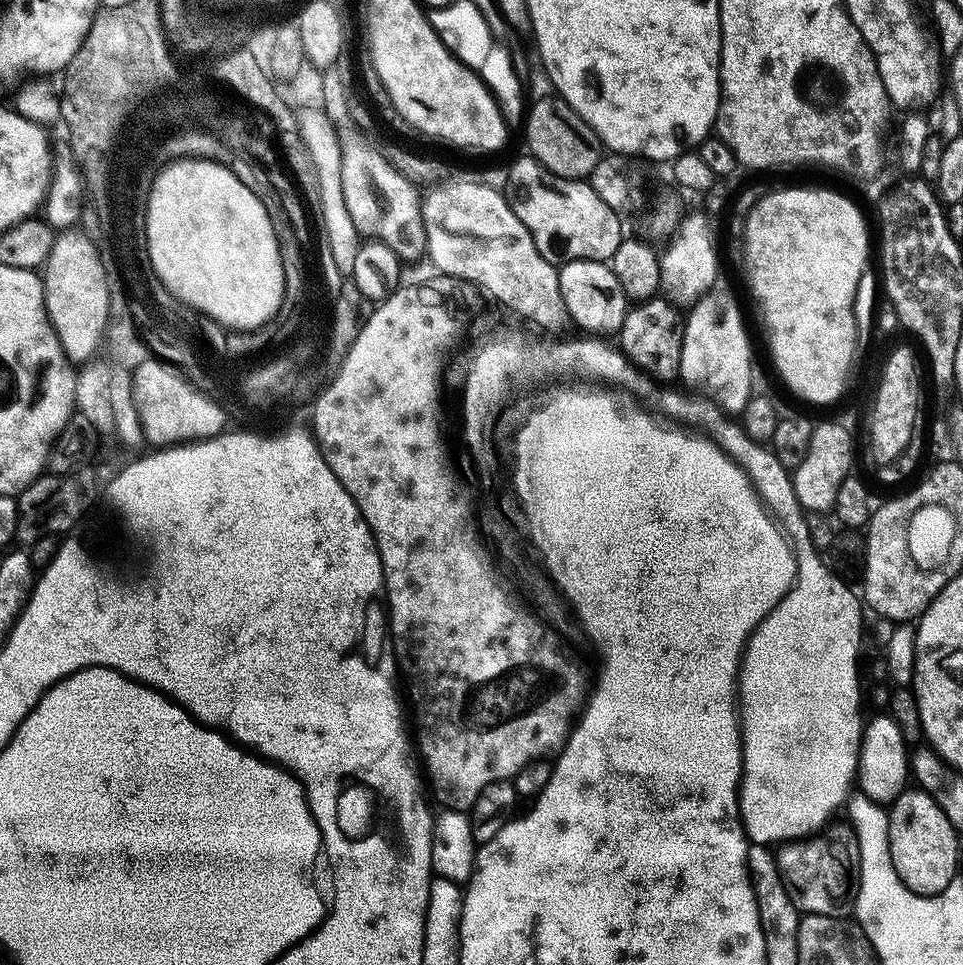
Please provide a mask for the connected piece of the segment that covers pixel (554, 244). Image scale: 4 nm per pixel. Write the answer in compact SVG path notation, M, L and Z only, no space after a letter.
M528 154L507 169L506 199L518 222L526 226L538 254L553 262L569 260L611 261L622 239L621 217L592 189L591 183L554 175Z

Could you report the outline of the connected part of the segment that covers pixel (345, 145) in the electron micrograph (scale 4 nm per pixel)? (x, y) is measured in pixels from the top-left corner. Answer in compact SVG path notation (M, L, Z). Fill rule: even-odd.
M358 136L341 139L342 186L345 206L355 231L364 238L377 238L394 250L401 261L421 259L426 252L426 230L422 222L421 193L401 174L387 155L371 148Z

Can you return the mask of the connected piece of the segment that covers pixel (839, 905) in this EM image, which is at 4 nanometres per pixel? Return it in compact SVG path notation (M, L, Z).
M825 834L785 842L775 849L778 870L786 890L801 913L810 916L838 916L848 918L856 906L856 892L860 888L860 859L853 841L844 836Z

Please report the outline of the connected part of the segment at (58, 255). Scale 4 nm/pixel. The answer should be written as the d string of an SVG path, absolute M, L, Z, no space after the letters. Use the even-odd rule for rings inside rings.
M61 231L52 244L48 261L42 265L42 279L48 320L60 339L62 350L73 362L90 359L99 350L100 339L105 339L109 327L110 287L106 260L100 256L97 243L83 231Z

